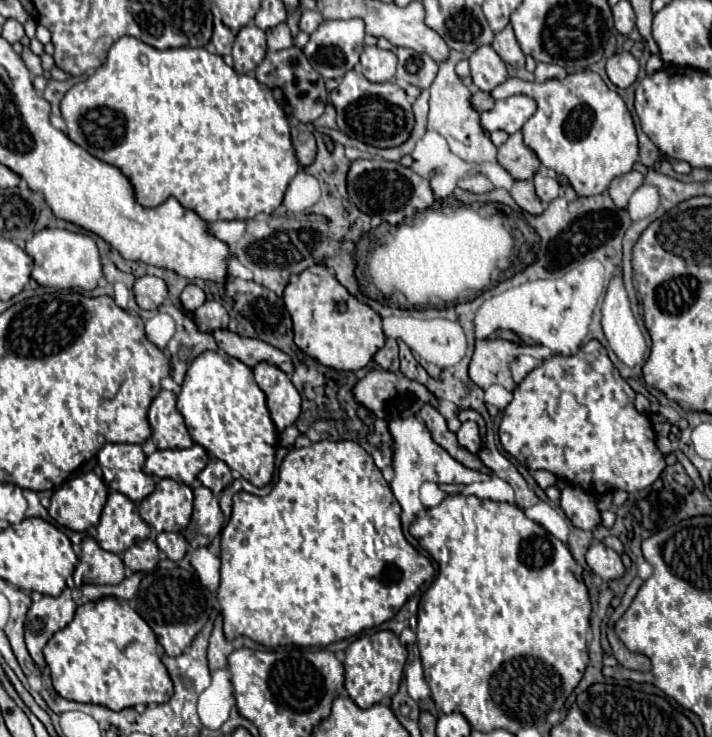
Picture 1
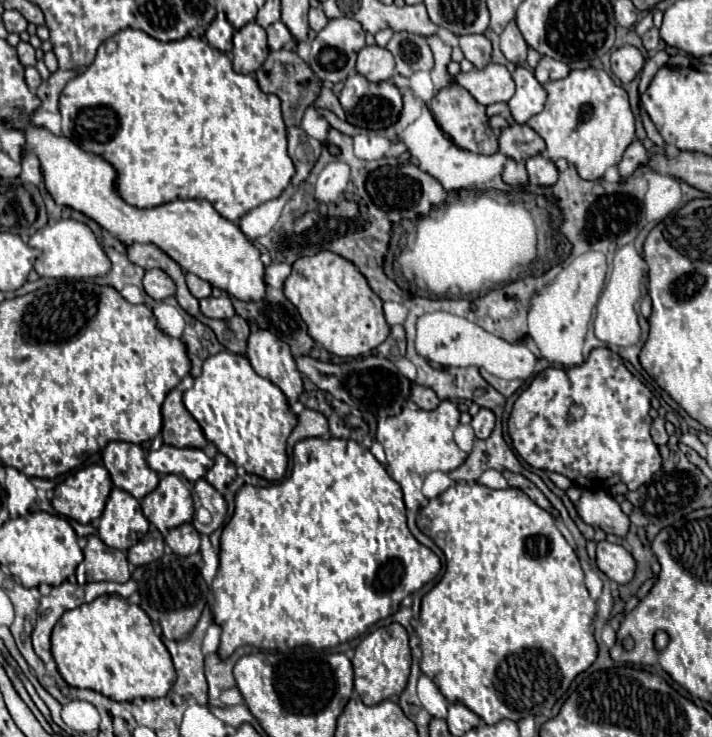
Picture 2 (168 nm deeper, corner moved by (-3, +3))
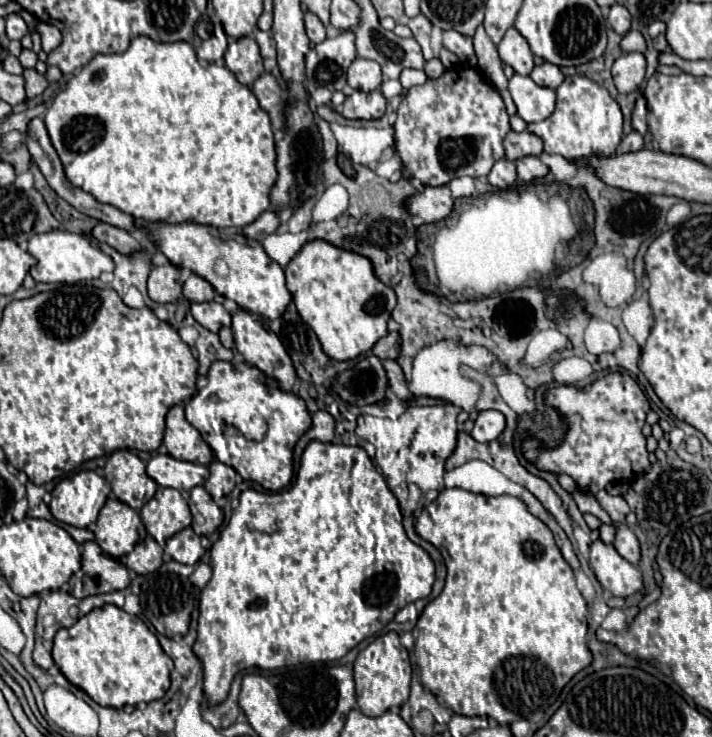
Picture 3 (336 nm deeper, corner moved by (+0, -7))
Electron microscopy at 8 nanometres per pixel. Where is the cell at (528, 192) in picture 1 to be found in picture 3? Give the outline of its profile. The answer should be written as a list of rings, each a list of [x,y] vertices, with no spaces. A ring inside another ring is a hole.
[[[501,158],[499,162],[495,162],[495,166],[491,168],[491,172],[489,172],[487,178],[489,178],[489,182],[491,182],[495,188],[501,188],[501,190],[513,186],[515,180],[517,180],[515,162]]]

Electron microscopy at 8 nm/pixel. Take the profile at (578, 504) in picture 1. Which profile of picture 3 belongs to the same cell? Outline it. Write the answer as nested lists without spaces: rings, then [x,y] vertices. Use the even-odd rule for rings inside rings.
[[[615,524],[617,526],[617,536],[615,536],[615,548],[617,552],[629,560],[631,564],[639,564],[641,560],[641,546],[639,546],[639,540],[637,536],[633,534],[633,530],[627,526],[627,524]]]

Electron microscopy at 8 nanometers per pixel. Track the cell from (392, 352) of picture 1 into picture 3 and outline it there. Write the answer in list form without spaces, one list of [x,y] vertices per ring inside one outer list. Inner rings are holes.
[[[389,332],[387,336],[379,338],[371,350],[377,358],[385,360],[385,358],[391,358],[391,360],[397,360],[399,356],[399,334],[397,332]]]

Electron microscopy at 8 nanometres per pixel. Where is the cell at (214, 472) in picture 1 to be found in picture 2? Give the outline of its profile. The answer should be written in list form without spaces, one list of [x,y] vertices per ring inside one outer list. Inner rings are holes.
[[[216,454],[214,458],[214,464],[208,474],[206,474],[206,480],[216,488],[216,490],[222,490],[224,486],[228,486],[232,480],[236,478],[236,466],[224,456],[224,454]]]

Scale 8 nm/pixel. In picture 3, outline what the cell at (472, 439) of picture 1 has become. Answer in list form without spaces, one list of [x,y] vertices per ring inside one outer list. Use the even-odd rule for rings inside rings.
[[[485,410],[479,412],[479,418],[475,420],[475,428],[471,436],[477,442],[491,442],[495,440],[505,428],[505,416],[499,410]]]

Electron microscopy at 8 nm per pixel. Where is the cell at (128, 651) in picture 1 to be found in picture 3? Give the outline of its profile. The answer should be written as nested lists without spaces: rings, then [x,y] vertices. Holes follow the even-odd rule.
[[[113,604],[91,610],[89,614],[81,616],[77,624],[71,626],[69,630],[61,628],[55,634],[53,660],[69,682],[83,688],[101,706],[123,708],[127,704],[135,706],[139,702],[153,702],[163,698],[171,684],[169,674],[173,670],[173,660],[163,652],[157,636],[147,628],[147,624],[139,616],[131,616]]]

